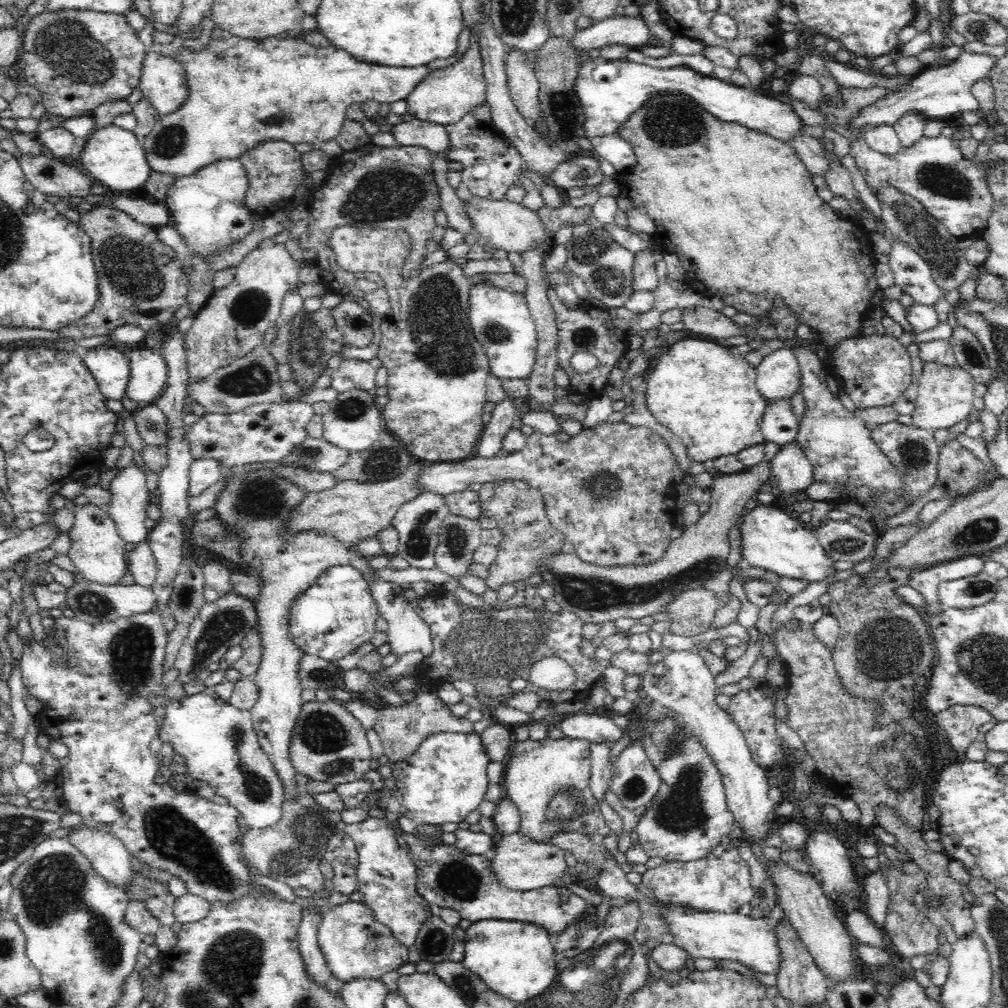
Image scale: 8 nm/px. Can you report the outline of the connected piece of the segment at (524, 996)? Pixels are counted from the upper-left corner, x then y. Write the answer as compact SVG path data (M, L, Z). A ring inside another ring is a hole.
M478 921L465 930L463 968L478 976L491 992L521 1003L542 994L558 974L553 937L546 929L522 921Z

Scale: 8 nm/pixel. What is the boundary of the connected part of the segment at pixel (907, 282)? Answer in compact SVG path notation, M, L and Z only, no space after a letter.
M893 238L890 240L889 265L896 279L896 286L900 286L904 293L910 294L914 302L933 305L942 289L933 280L928 262L905 242L896 243Z

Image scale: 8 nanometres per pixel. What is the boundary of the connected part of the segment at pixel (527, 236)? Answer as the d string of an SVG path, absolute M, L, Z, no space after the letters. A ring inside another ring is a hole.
M471 197L474 200L468 204L468 214L470 214L473 229L476 230L482 243L506 252L518 252L518 254L526 252L532 246L537 246L541 252L547 254L554 247L552 234L546 232L542 220L534 210L525 208L521 203Z

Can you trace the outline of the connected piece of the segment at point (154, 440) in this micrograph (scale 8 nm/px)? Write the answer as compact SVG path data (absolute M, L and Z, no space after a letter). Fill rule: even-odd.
M154 403L144 408L138 408L131 418L137 424L136 429L145 445L167 446L166 415Z

